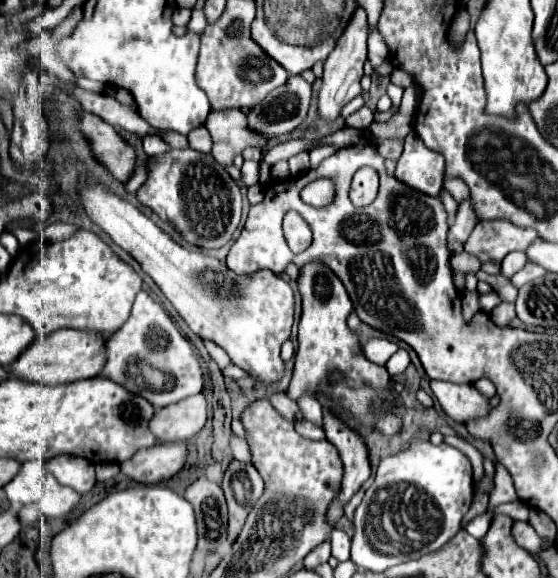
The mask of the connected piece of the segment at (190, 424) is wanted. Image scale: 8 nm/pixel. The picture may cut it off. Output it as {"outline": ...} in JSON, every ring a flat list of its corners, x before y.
{"outline":[[202,393,154,411,148,427,158,441,188,441,206,423,206,399]]}

